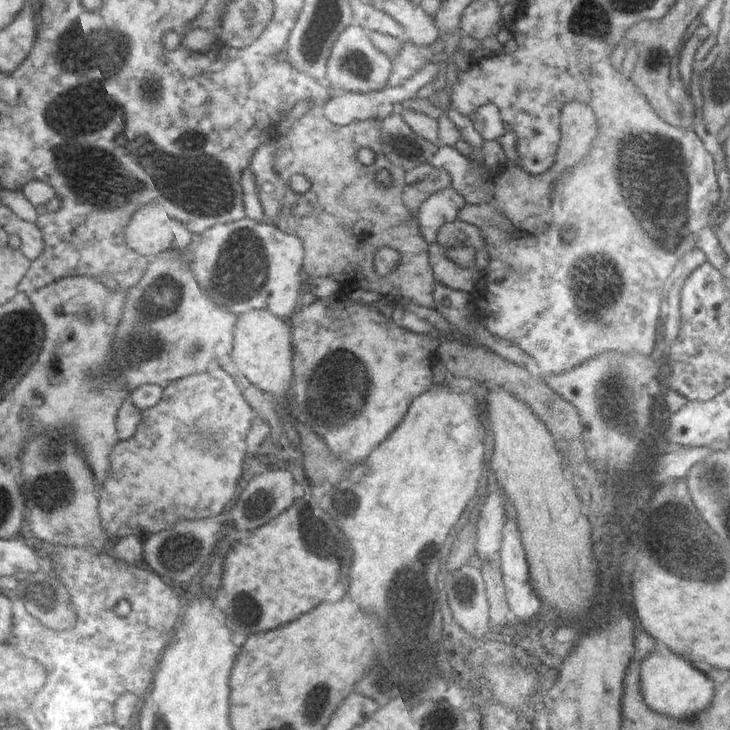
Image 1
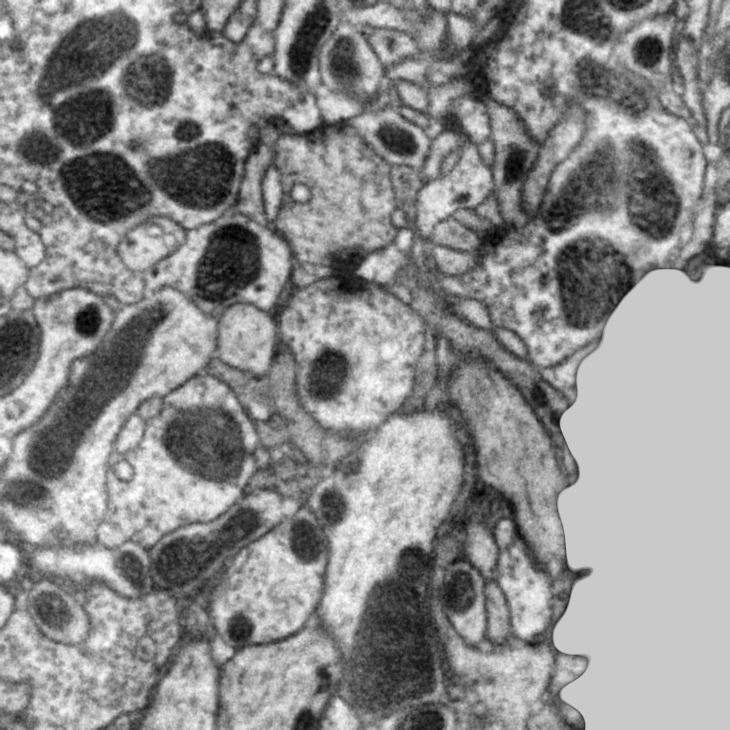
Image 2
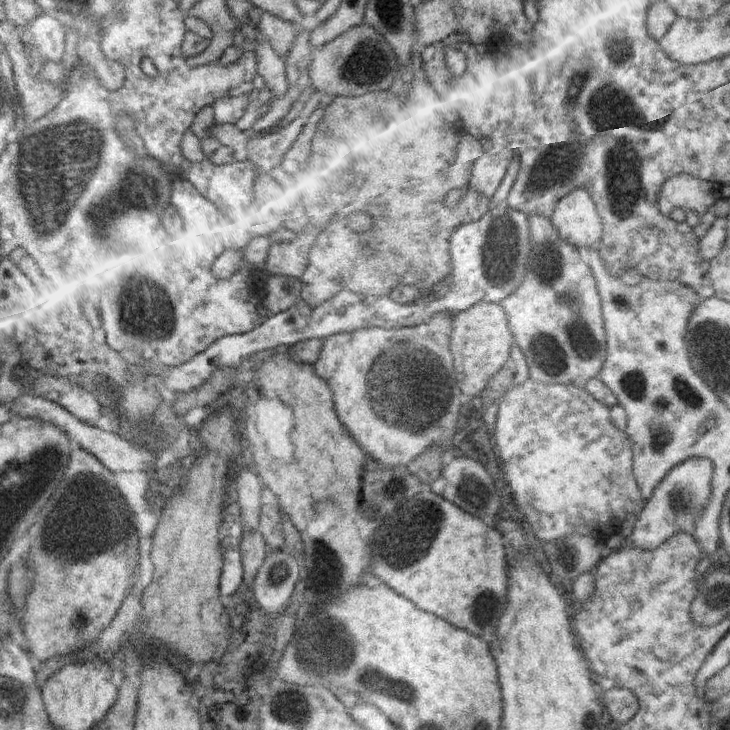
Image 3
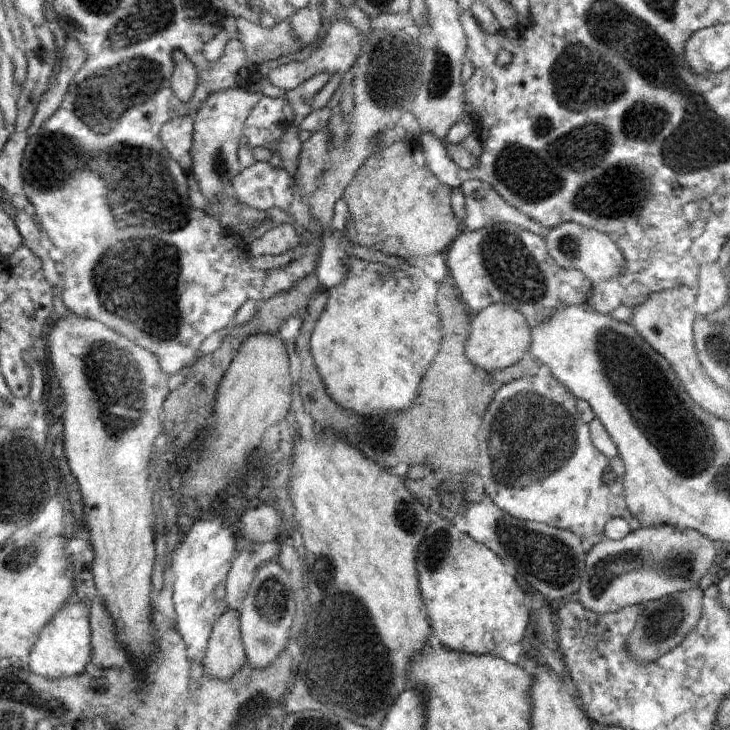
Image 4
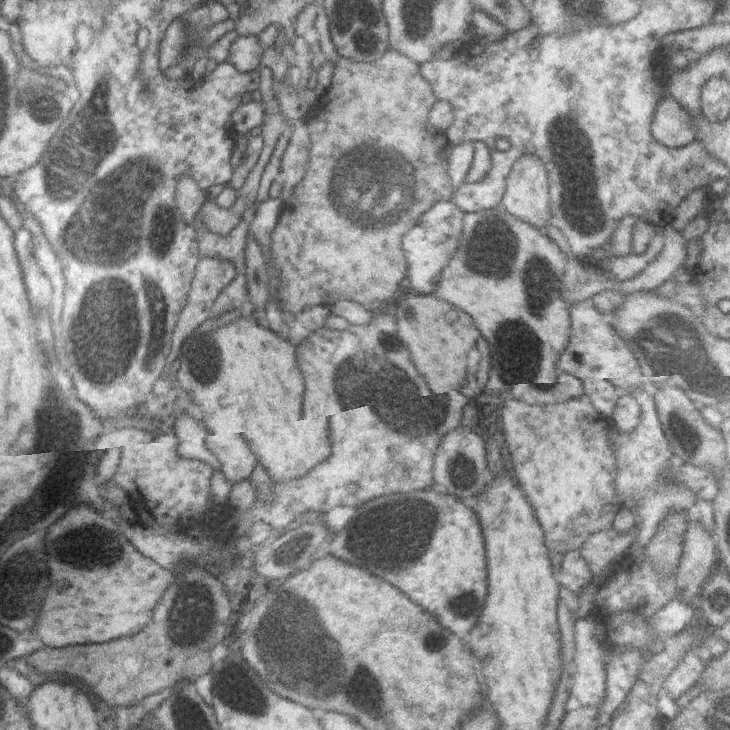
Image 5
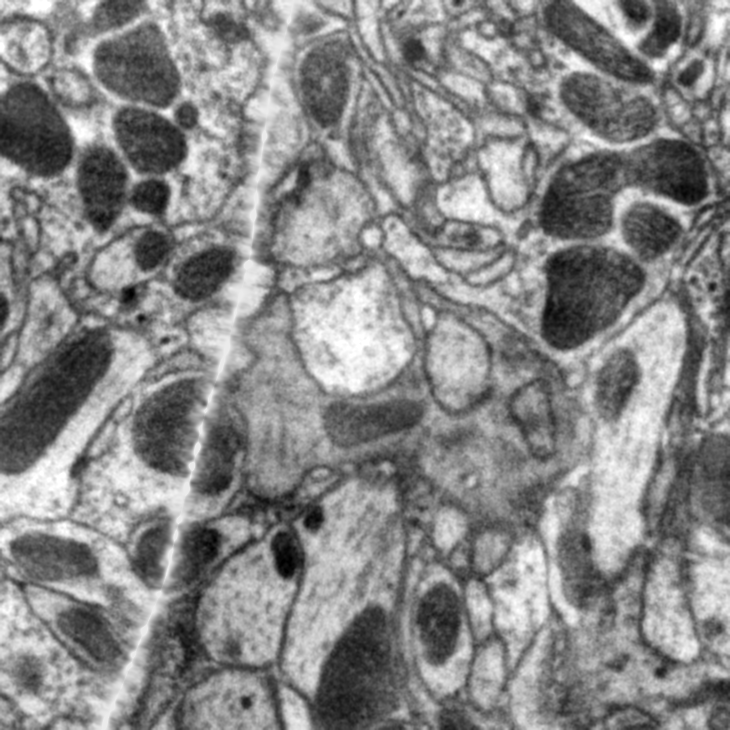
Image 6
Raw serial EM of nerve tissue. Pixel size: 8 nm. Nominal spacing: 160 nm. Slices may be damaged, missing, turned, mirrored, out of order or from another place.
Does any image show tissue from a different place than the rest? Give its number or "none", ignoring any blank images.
none

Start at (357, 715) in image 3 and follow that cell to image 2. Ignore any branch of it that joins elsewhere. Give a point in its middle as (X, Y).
(338, 722)

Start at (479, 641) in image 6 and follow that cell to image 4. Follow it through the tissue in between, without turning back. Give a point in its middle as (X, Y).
(250, 557)

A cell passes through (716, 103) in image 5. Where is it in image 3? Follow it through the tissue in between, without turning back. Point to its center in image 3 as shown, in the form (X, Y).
(617, 111)

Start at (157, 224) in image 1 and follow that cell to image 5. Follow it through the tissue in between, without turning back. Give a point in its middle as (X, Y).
(527, 197)

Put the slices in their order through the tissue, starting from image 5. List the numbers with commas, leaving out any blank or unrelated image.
5, 3, 1, 2, 4, 6

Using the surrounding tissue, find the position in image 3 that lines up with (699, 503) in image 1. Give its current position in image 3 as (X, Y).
(61, 475)

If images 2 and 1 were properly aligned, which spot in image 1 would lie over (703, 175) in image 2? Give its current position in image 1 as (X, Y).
(707, 183)

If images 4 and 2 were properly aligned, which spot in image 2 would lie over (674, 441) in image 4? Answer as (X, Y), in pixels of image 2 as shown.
(55, 441)

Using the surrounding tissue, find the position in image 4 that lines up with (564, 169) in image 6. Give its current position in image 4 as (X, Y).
(161, 162)

